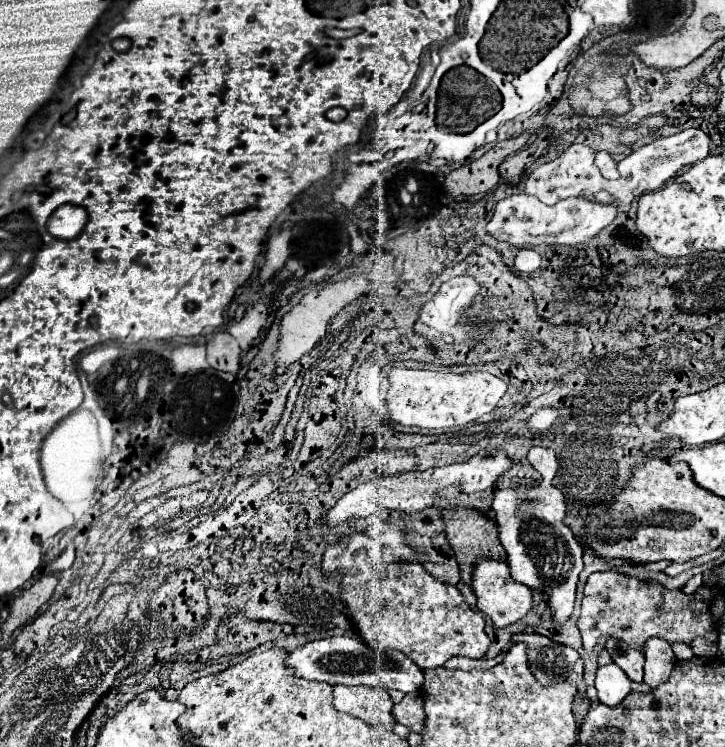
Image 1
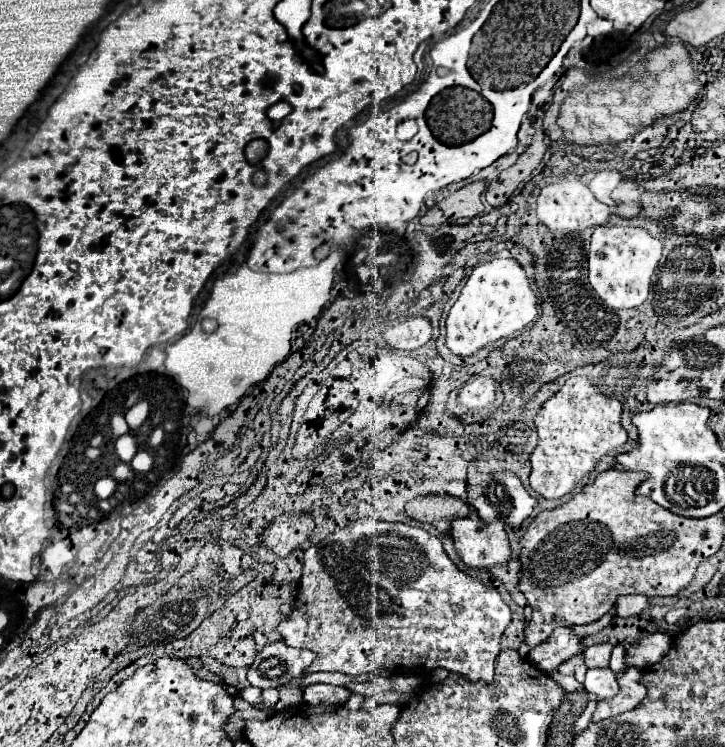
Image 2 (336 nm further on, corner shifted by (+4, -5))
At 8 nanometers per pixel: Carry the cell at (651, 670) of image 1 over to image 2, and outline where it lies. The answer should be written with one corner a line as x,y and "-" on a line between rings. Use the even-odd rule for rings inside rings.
628,668
624,674
618,676
620,690
610,700
598,700
596,712
592,714
590,722
602,722
606,718
624,714
632,708
636,708
644,700
644,686
640,686
640,672
638,668

